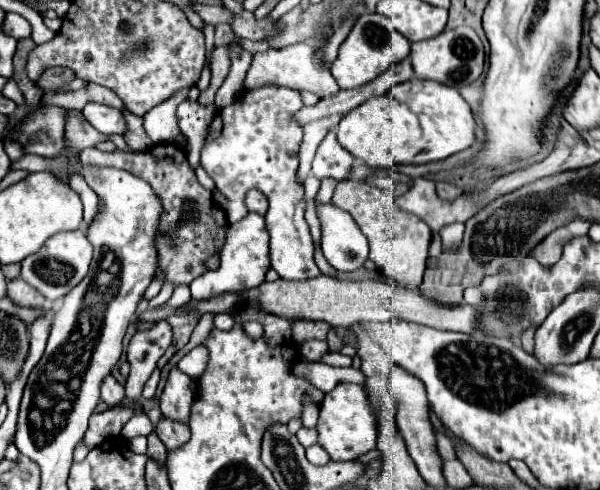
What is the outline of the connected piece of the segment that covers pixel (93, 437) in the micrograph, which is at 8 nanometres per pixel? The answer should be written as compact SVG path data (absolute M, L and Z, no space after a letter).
M116 405L112 409L106 409L104 413L94 413L84 437L84 443L88 447L98 447L108 439L114 439L120 435L124 423L134 415L132 405Z

